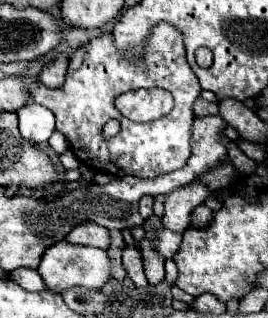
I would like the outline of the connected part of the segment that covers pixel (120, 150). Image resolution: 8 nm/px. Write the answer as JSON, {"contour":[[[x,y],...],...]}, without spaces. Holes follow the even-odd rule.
{"contour":[[[159,24],[151,32],[151,40],[145,48],[145,58],[137,64],[131,64],[119,58],[119,52],[113,48],[111,34],[91,40],[87,46],[79,48],[67,68],[65,84],[57,90],[41,86],[41,82],[29,84],[31,98],[45,108],[49,108],[57,118],[57,130],[65,134],[69,148],[79,158],[85,152],[87,164],[93,170],[111,174],[111,176],[137,176],[137,178],[155,178],[177,168],[183,168],[191,156],[191,126],[195,120],[193,104],[201,94],[197,76],[191,72],[185,60],[185,48],[181,32],[171,24]],[[139,88],[165,88],[173,94],[173,110],[153,122],[133,122],[125,118],[115,108],[115,98]],[[107,120],[119,120],[121,132],[111,138],[101,138],[101,128]]]}

